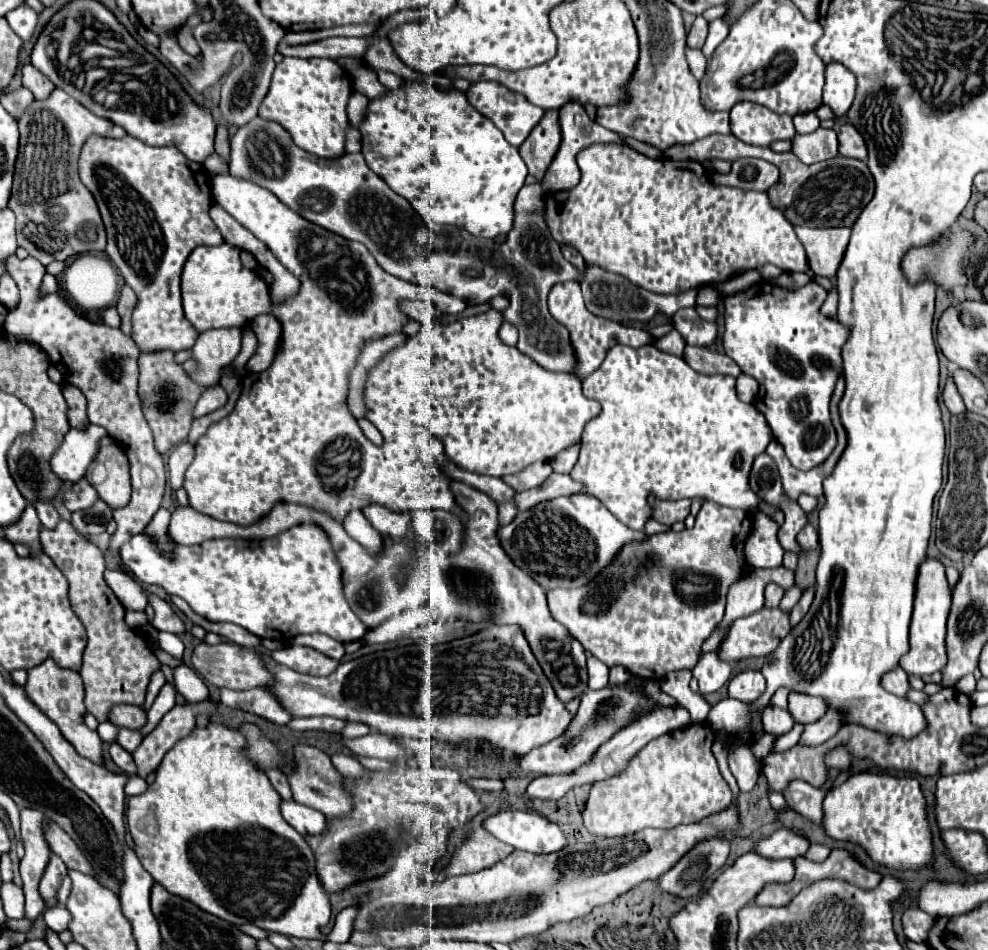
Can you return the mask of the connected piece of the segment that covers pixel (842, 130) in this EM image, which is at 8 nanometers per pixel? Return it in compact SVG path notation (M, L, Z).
M844 122L836 132L838 132L838 144L840 144L838 152L840 152L840 156L856 158L856 160L868 158L866 142L864 142L862 134L850 122Z

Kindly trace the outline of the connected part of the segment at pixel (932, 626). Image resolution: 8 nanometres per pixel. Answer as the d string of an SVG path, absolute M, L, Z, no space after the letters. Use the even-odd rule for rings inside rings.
M926 558L918 566L918 578L916 578L916 594L914 594L914 610L912 610L912 622L910 622L910 650L900 658L900 666L914 676L934 674L946 666L946 618L950 610L950 598L952 590L946 580L944 564L936 558Z

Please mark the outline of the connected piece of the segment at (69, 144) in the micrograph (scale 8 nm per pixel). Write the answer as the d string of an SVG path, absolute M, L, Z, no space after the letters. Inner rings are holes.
M60 88L46 100L34 100L20 116L18 126L20 152L8 200L8 208L16 214L18 246L44 266L52 260L64 262L82 252L102 252L106 248L106 232L92 194L78 178L78 154L90 134L122 138L124 128L92 114Z

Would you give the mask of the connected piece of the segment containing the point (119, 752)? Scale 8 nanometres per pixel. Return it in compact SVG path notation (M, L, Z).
M110 744L110 758L114 760L114 764L128 776L134 776L136 774L136 766L134 766L134 760L132 760L132 754L122 750L118 744Z

